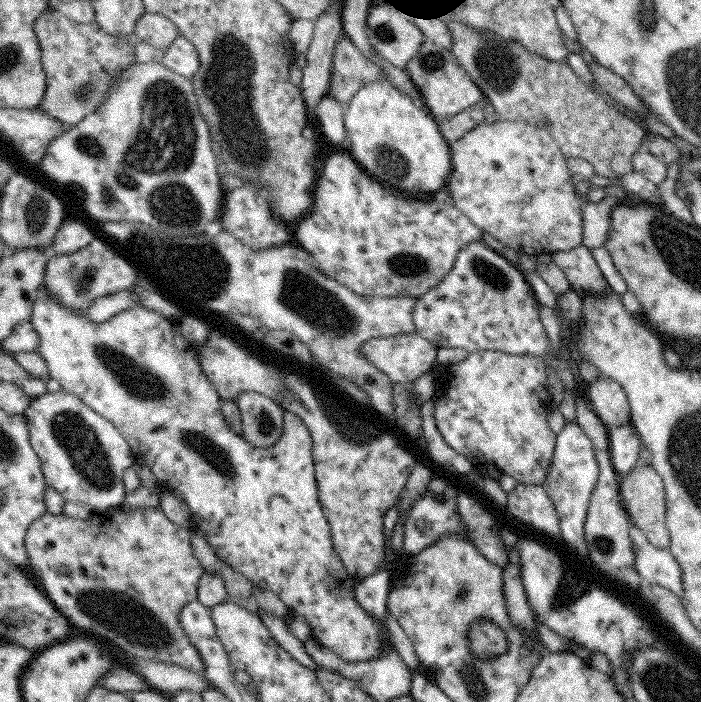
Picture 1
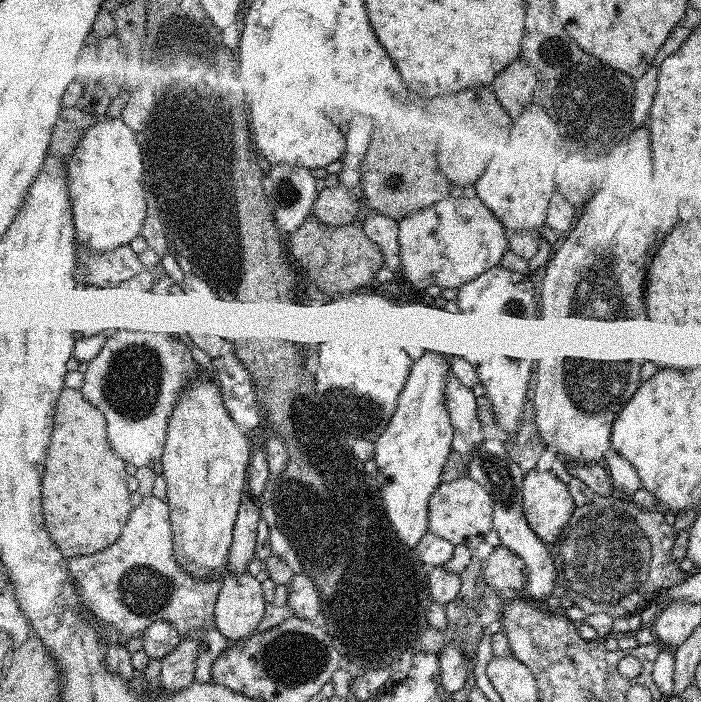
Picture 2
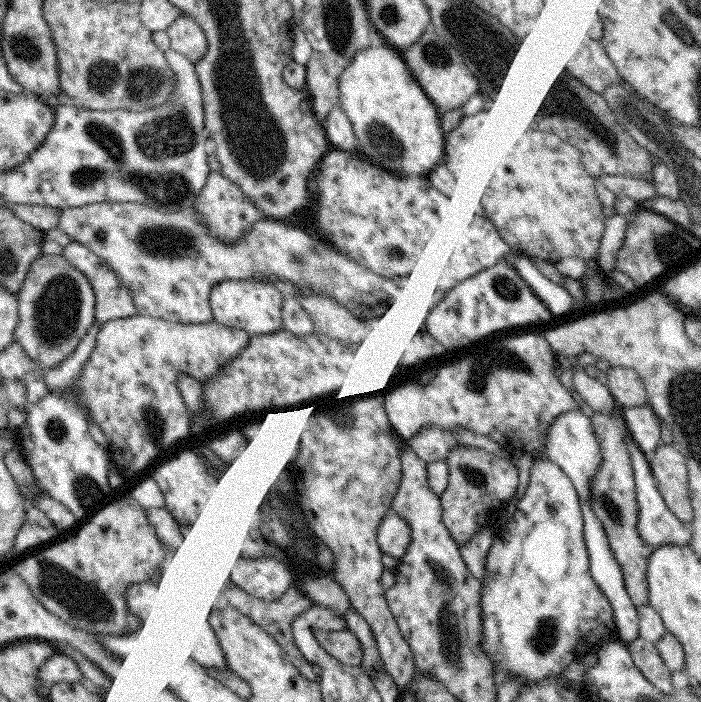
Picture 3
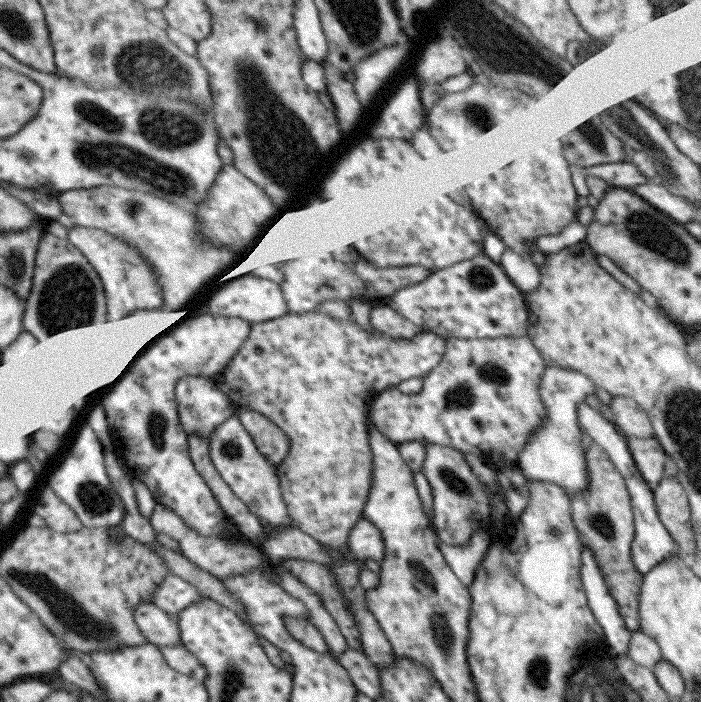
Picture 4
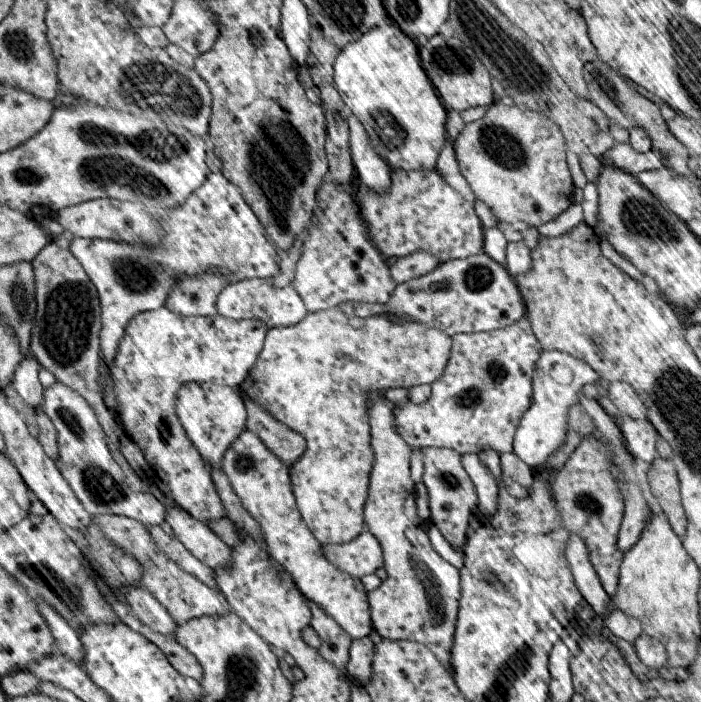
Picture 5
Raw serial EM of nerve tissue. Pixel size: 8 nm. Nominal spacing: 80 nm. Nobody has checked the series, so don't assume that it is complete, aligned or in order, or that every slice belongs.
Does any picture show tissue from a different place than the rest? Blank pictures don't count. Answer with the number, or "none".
2

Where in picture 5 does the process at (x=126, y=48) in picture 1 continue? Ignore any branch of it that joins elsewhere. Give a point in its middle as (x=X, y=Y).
(x=97, y=42)

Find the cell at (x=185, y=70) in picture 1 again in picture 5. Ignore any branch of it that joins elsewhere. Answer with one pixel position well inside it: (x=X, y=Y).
(x=196, y=28)

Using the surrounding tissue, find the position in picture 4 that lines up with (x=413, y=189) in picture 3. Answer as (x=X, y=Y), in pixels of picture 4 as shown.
(x=392, y=156)

